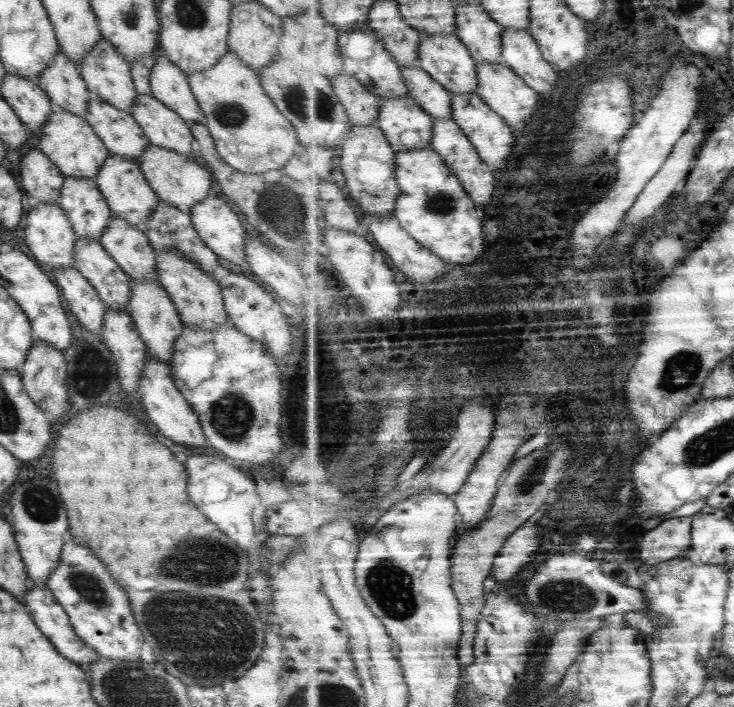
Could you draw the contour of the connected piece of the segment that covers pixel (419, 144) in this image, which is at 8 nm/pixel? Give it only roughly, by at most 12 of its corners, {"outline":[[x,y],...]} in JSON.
{"outline":[[411,96],[382,98],[397,153],[433,145],[435,118]]}

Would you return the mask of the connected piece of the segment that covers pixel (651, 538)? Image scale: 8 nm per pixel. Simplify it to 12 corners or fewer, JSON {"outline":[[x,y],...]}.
{"outline":[[692,515],[663,520],[643,535],[645,564],[692,557]]}

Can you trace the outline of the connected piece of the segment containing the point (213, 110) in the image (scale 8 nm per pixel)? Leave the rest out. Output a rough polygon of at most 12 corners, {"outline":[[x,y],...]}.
{"outline":[[229,50],[189,75],[215,150],[242,173],[300,148],[259,74]]}

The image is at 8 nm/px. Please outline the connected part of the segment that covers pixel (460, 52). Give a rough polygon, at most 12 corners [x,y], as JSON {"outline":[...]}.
{"outline":[[424,34],[419,66],[453,94],[478,90],[478,62],[452,34]]}

